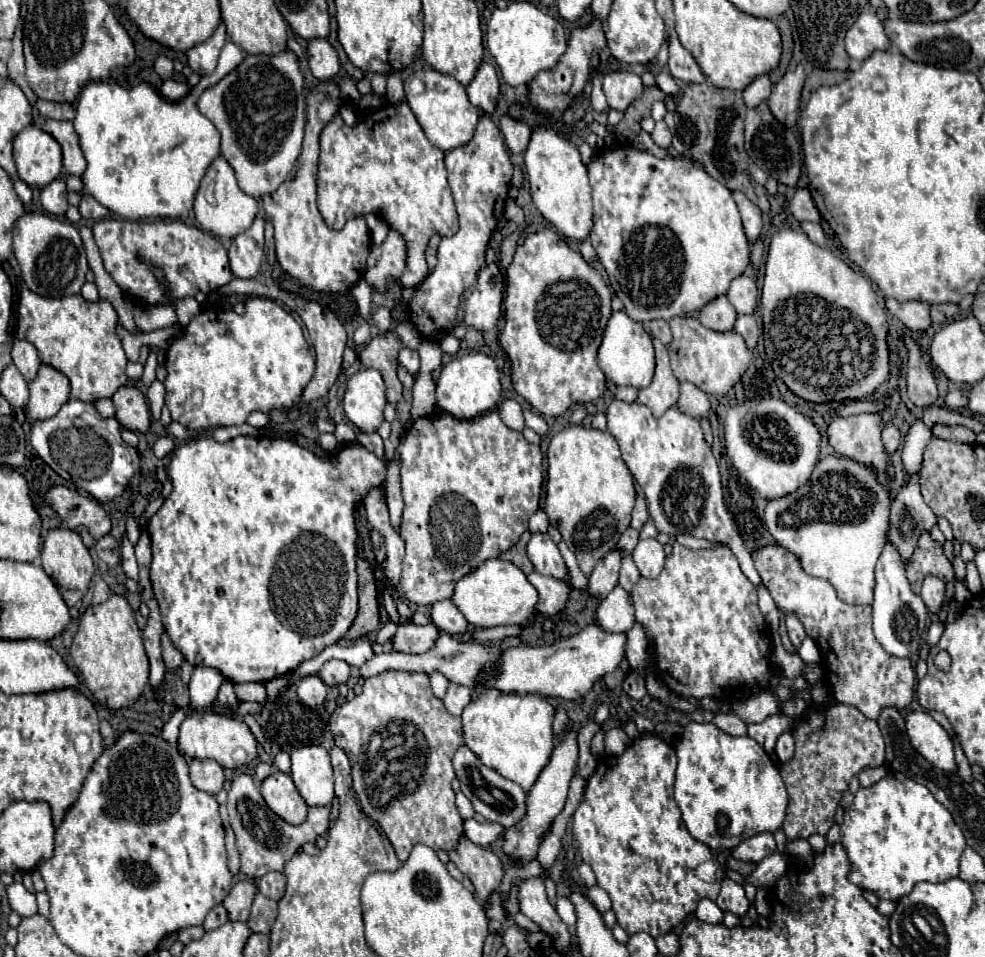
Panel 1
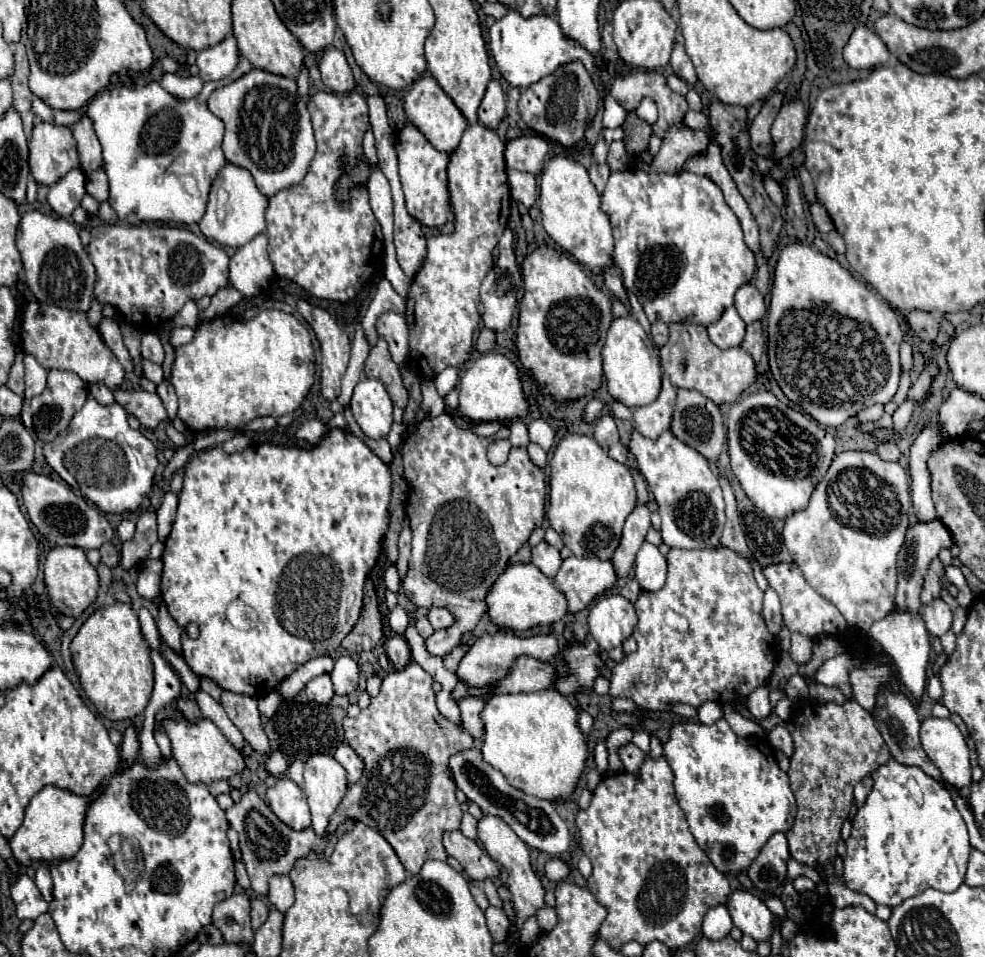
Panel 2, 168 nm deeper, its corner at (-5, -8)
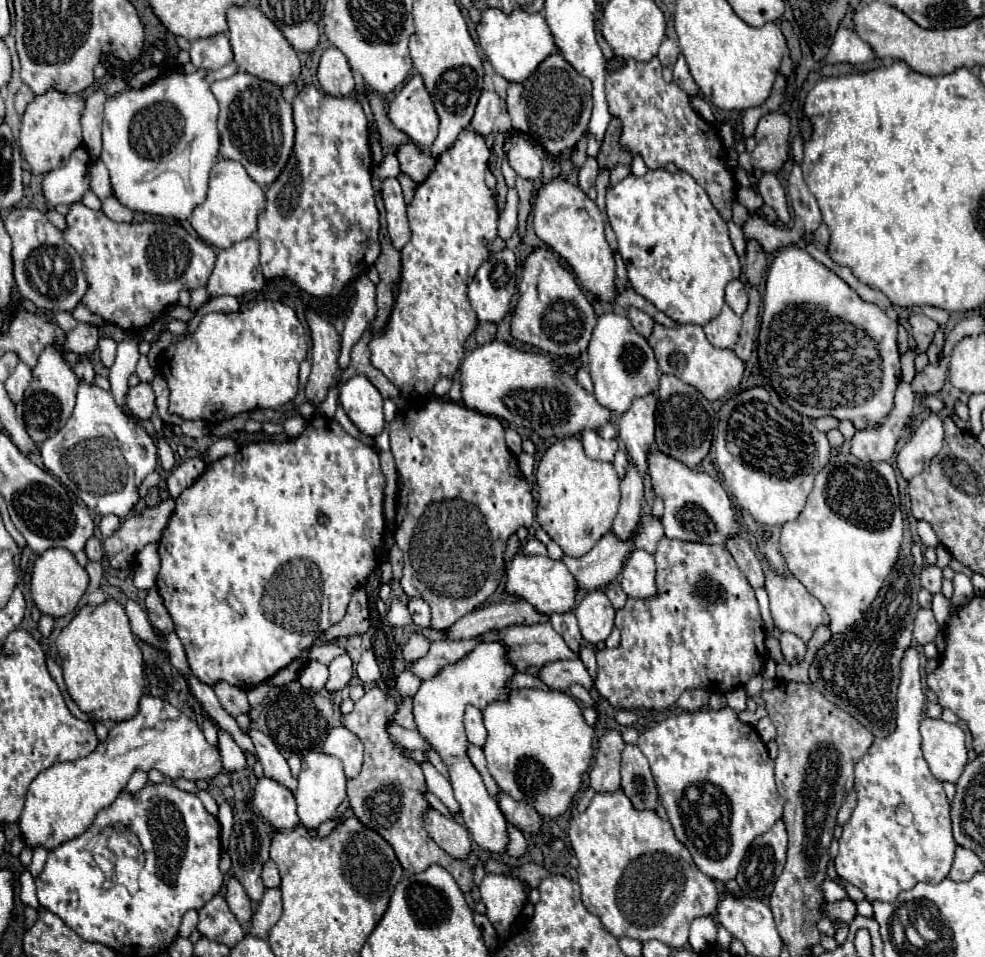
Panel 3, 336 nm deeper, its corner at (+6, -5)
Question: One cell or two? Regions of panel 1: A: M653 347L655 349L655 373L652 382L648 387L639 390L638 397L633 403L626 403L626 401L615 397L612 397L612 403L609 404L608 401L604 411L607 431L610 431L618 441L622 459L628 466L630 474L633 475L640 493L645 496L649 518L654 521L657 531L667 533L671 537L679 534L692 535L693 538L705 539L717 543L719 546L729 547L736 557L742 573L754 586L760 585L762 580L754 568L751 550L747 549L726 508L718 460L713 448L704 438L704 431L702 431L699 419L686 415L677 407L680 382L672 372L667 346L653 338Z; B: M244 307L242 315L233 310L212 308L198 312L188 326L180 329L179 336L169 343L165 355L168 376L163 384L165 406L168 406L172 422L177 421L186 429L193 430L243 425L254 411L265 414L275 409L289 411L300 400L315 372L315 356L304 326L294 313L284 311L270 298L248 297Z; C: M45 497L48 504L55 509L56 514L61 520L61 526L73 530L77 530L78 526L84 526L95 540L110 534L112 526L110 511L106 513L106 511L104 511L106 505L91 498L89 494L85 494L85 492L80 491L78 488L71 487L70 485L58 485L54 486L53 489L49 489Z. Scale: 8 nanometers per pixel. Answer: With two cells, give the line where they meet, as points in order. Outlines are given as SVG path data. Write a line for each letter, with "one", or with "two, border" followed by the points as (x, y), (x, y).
A: two, border (635, 401), (644, 404), (656, 417), (661, 415), (670, 406), (676, 406)
B: one
C: one

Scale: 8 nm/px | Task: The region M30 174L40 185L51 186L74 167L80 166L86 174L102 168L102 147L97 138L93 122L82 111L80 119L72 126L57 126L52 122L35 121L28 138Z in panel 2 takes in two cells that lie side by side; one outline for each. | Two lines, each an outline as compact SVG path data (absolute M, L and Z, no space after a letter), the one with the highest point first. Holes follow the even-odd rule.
M85 110L82 111L80 119L72 125L72 131L77 142L80 169L90 174L102 168L101 143L97 138L92 119L86 115Z
M35 121L28 138L30 174L40 185L51 186L74 167L80 166L77 142L72 126L57 126L52 122Z

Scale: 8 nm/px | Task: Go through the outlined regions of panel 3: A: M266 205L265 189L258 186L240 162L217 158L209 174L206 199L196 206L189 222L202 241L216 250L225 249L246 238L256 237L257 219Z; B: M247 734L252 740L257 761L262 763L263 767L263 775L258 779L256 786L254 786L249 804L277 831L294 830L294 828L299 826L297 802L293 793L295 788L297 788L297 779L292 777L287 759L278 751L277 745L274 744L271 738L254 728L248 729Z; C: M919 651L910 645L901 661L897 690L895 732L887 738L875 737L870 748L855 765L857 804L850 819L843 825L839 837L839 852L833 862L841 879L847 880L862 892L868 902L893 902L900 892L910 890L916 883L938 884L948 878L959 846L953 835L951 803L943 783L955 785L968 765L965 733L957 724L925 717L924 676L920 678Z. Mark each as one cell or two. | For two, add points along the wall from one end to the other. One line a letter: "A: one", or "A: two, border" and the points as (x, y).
A: one
B: two, border (263, 775), (275, 779), (292, 792)
C: two, border (924, 716), (918, 724), (918, 731), (921, 737), (920, 749), (931, 773), (942, 783)

